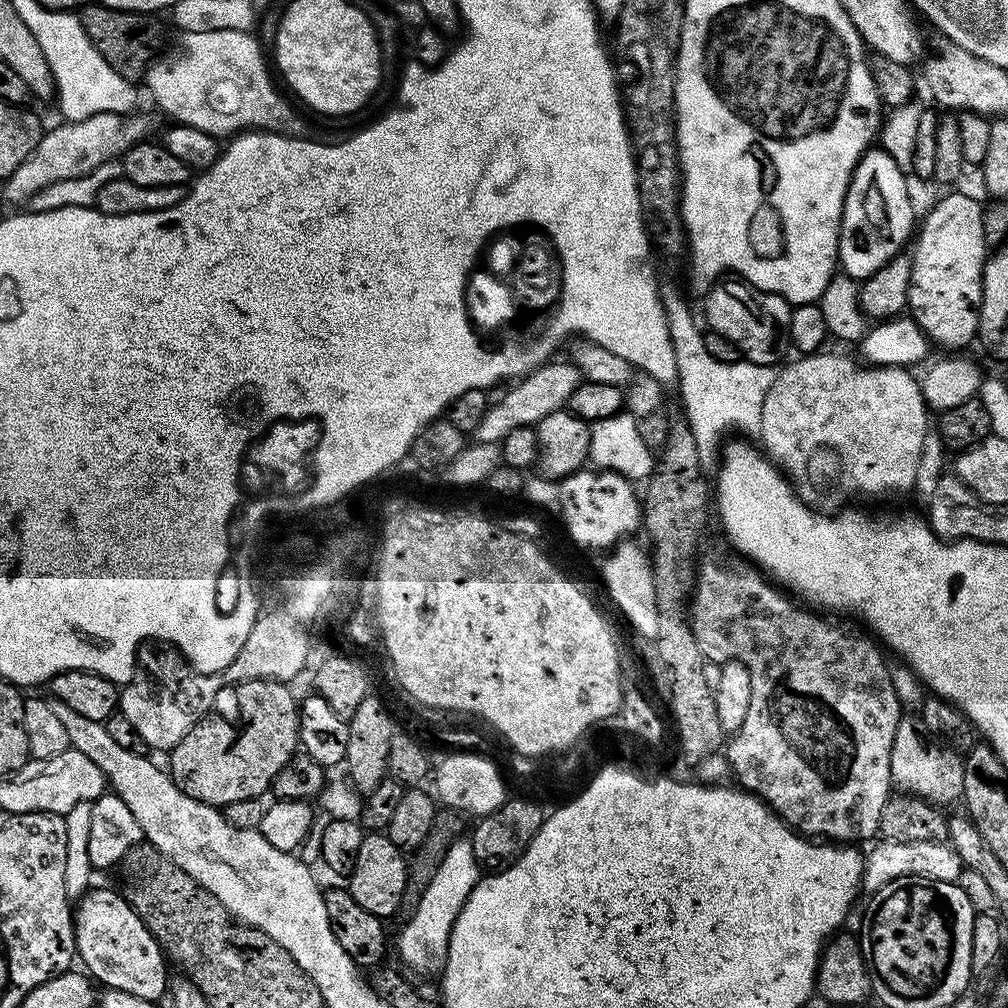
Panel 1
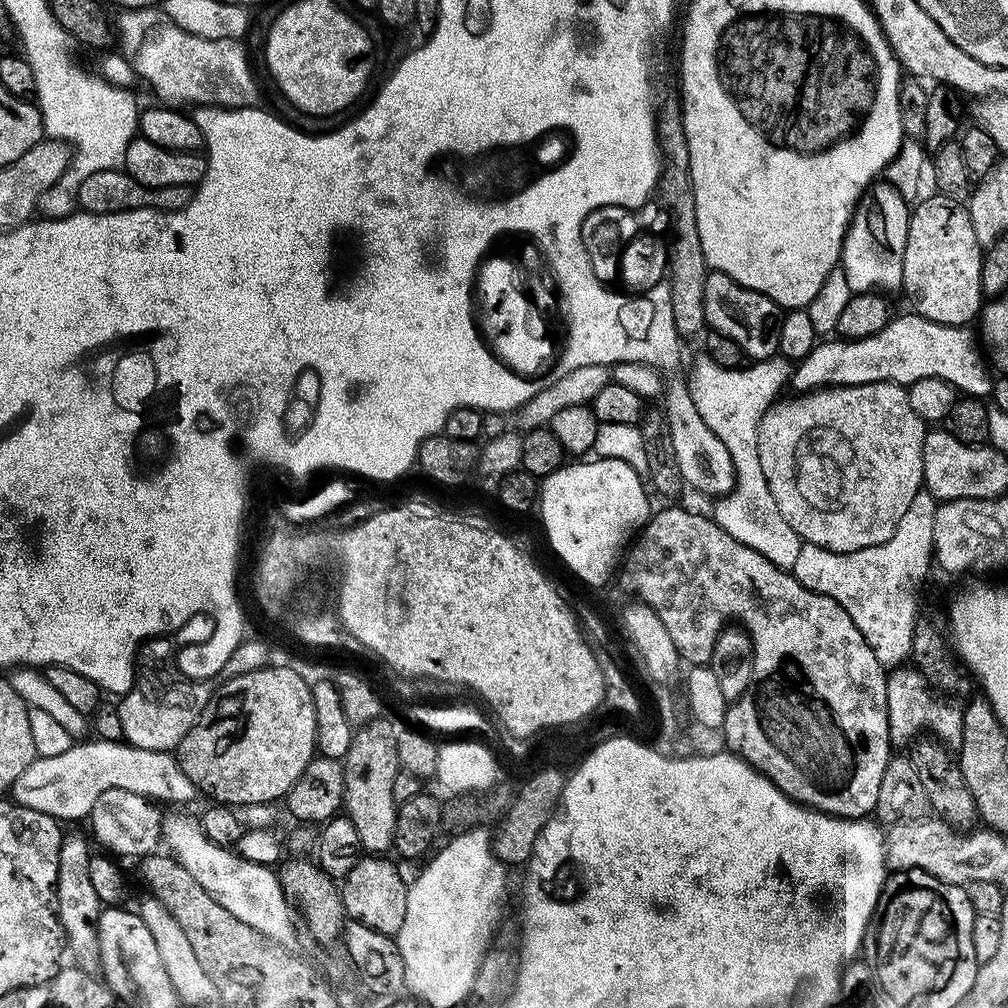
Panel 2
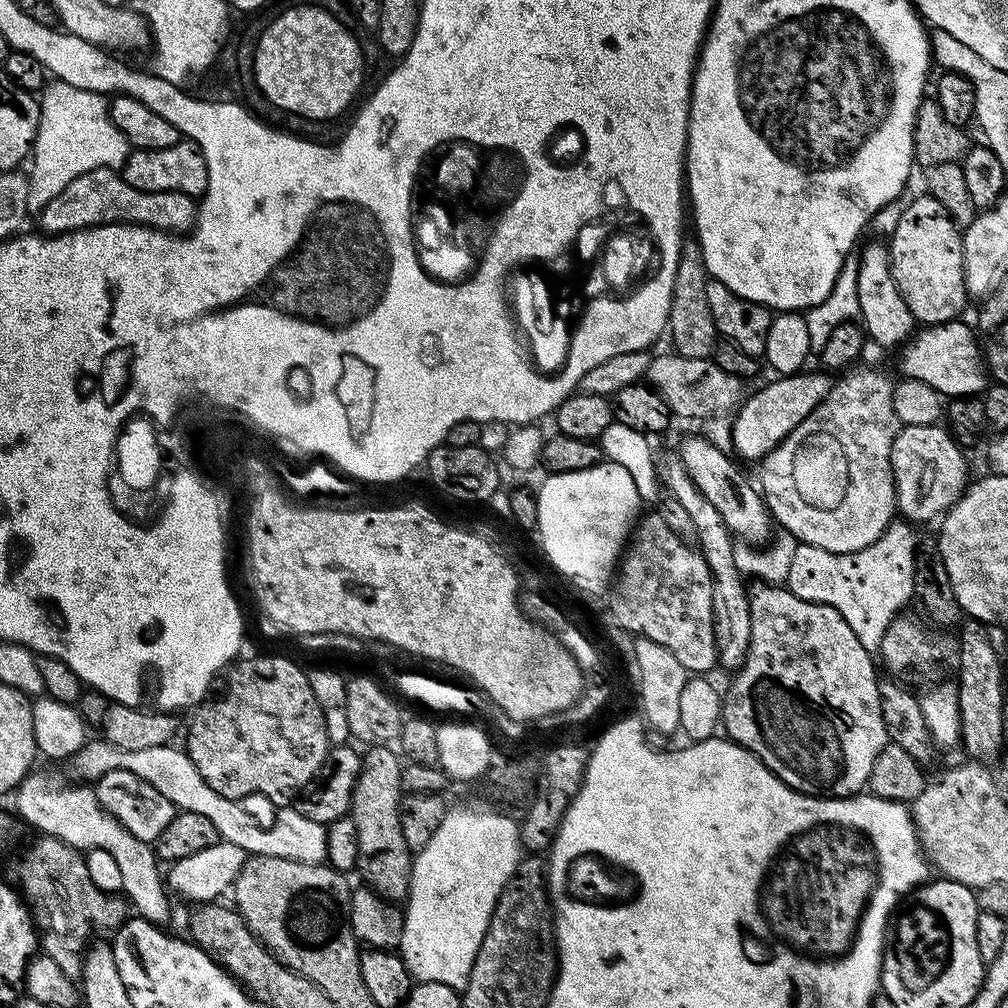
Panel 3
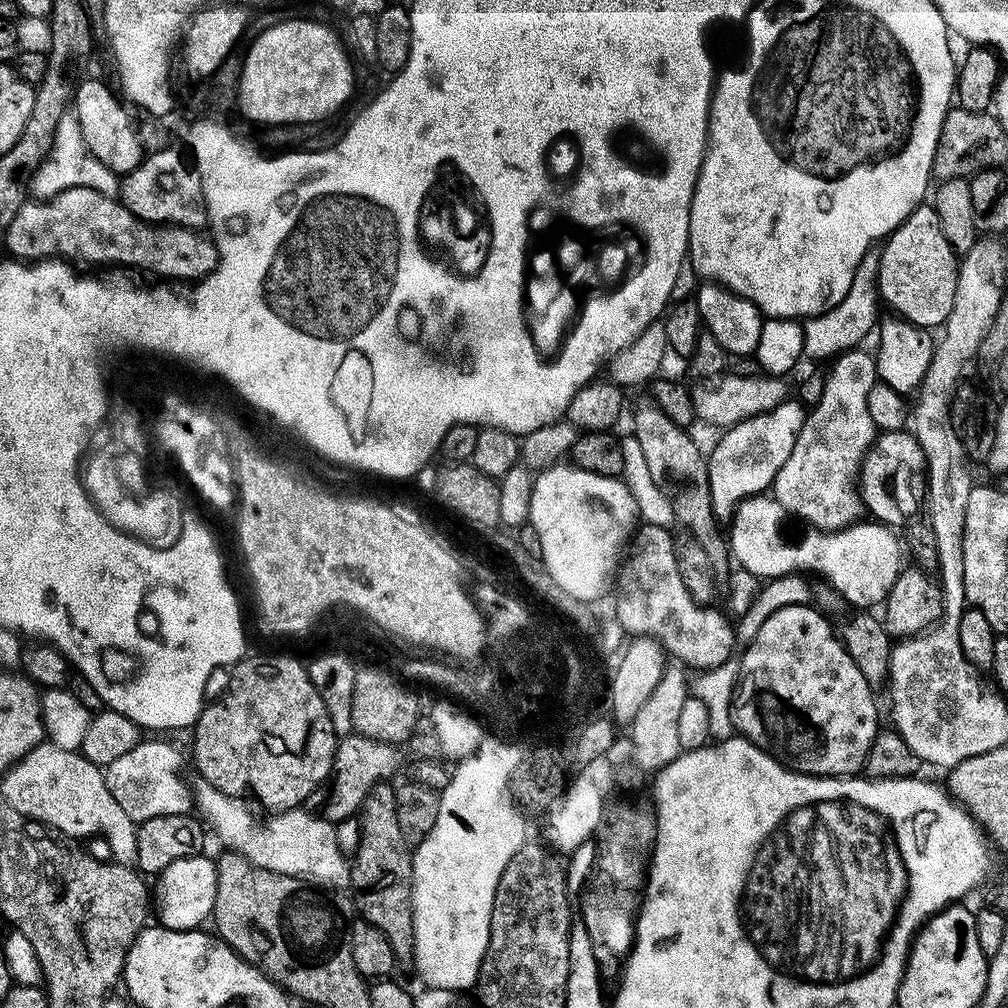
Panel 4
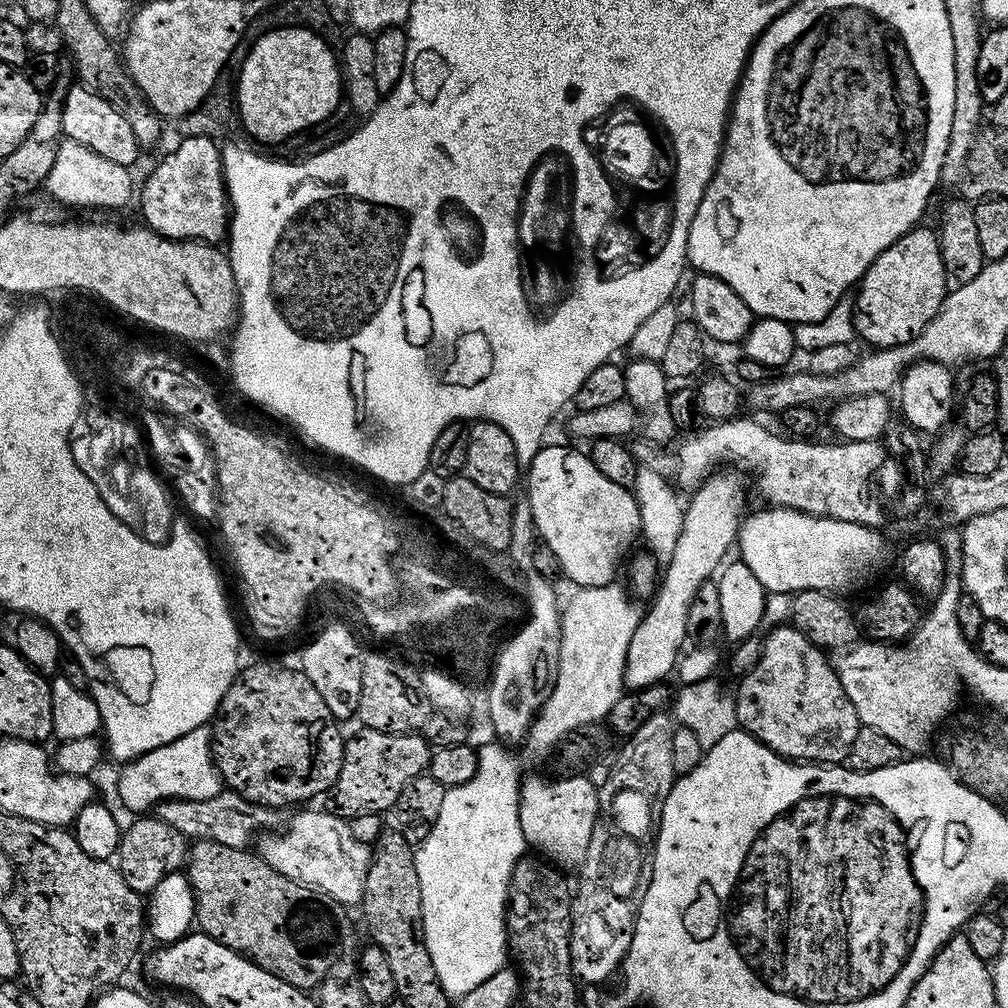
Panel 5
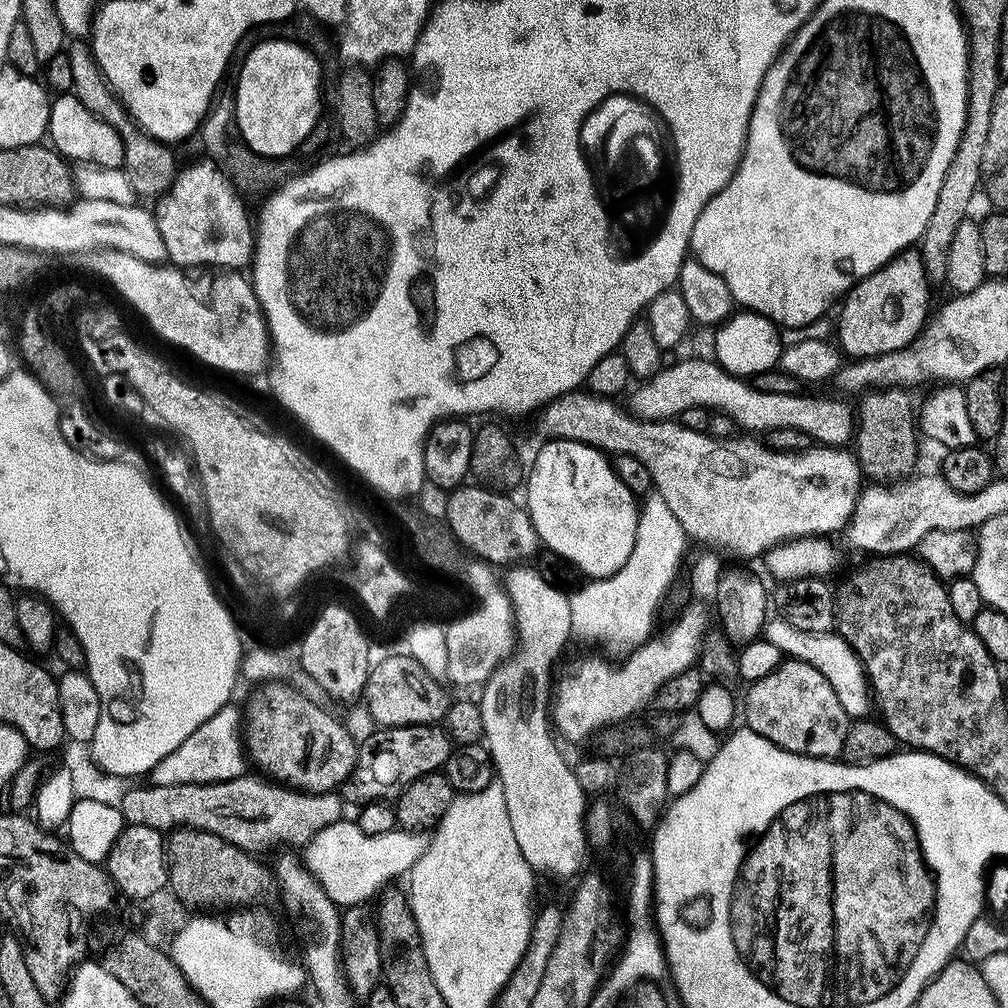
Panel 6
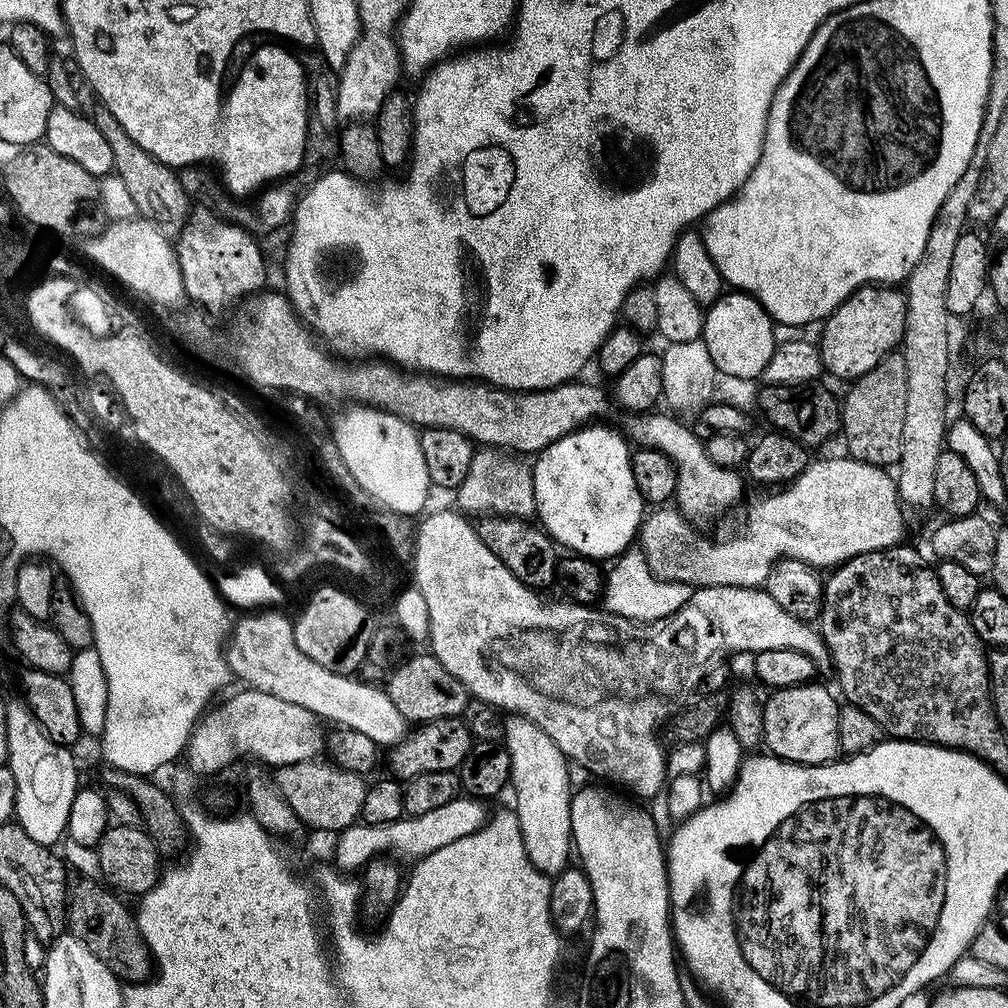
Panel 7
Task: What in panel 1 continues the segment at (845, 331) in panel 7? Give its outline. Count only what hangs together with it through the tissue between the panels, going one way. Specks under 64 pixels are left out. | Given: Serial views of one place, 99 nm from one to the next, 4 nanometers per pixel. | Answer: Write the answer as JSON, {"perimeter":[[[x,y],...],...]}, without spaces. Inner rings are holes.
{"perimeter":[[[952,192],[944,196],[928,212],[924,225],[919,225],[916,240],[916,252],[912,258],[912,284],[909,286],[907,307],[911,319],[925,333],[933,345],[941,344],[948,350],[964,350],[968,343],[977,339],[980,331],[980,295],[982,294],[982,278],[984,277],[984,262],[986,245],[984,243],[984,208],[972,196],[964,192]]]}

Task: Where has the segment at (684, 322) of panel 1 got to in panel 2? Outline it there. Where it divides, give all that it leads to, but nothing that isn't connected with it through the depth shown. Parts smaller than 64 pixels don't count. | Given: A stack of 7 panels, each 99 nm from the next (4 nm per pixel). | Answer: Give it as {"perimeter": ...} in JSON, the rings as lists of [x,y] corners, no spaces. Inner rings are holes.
{"perimeter":[[[705,354],[699,356],[690,372],[688,391],[706,426],[726,446],[734,462],[736,478],[732,491],[713,503],[714,511],[711,511],[710,516],[734,540],[756,550],[780,569],[793,571],[803,540],[778,510],[769,483],[766,482],[762,462],[759,461],[757,446],[758,426],[781,395],[780,390],[787,387],[794,369],[793,361],[777,354],[769,361],[726,368]]]}

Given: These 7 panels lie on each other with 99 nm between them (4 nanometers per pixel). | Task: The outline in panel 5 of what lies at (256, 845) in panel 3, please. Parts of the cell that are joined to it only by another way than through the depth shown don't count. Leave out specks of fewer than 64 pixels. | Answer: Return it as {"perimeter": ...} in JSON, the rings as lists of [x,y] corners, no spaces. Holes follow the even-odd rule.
{"perimeter":[[[331,810],[325,812],[300,812],[288,824],[288,829],[273,840],[259,841],[258,854],[278,874],[286,874],[299,884],[324,892],[331,900],[351,906],[359,905],[364,898],[364,883],[372,861],[369,845],[358,842],[350,834],[345,817],[337,816]]]}

